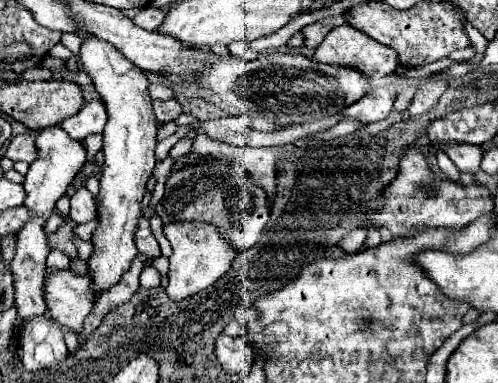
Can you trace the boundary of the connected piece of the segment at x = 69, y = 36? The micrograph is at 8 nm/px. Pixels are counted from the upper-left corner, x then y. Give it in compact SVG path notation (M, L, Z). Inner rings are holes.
M63 33L60 42L66 46L74 55L80 52L82 40L72 33Z

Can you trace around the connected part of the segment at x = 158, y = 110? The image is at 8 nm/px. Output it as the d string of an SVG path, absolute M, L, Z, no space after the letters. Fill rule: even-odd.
M154 100L154 114L158 118L158 122L168 122L168 120L176 120L182 114L182 106L176 100Z

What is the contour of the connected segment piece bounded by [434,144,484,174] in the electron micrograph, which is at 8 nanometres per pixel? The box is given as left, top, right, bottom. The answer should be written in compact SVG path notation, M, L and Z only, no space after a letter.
M434 144L434 148L442 148L448 152L450 160L460 168L460 172L466 174L478 174L480 172L480 162L482 162L482 148L468 146L468 144Z

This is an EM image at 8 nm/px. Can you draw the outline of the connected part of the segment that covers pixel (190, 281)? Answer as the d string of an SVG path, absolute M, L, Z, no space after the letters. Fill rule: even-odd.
M170 222L164 224L164 236L172 244L170 256L170 272L166 292L174 300L184 300L208 286L212 286L220 276L226 274L232 260L236 258L236 250L228 240L224 240L222 232L208 222Z

